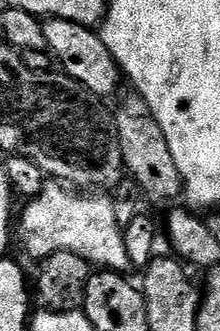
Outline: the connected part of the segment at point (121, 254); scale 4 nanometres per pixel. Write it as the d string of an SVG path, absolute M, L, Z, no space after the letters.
M45 184L42 191L34 198L24 203L25 211L19 214L19 230L21 226L21 242L25 250L36 260L44 260L55 252L75 252L83 256L94 267L104 268L114 272L125 272L130 269L125 235L123 229L116 223L114 199L109 196L86 196L81 192L74 192L61 184Z

